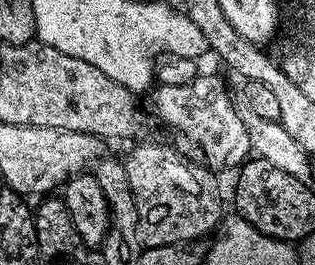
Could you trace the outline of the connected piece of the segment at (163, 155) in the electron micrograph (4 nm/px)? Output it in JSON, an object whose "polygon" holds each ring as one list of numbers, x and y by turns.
{"polygon":[[142,142,124,163,138,211,138,233,146,248,185,245,198,242,214,227,219,227,222,216,222,196,218,193,218,180,211,169,201,163,193,164,178,152,162,144]]}

